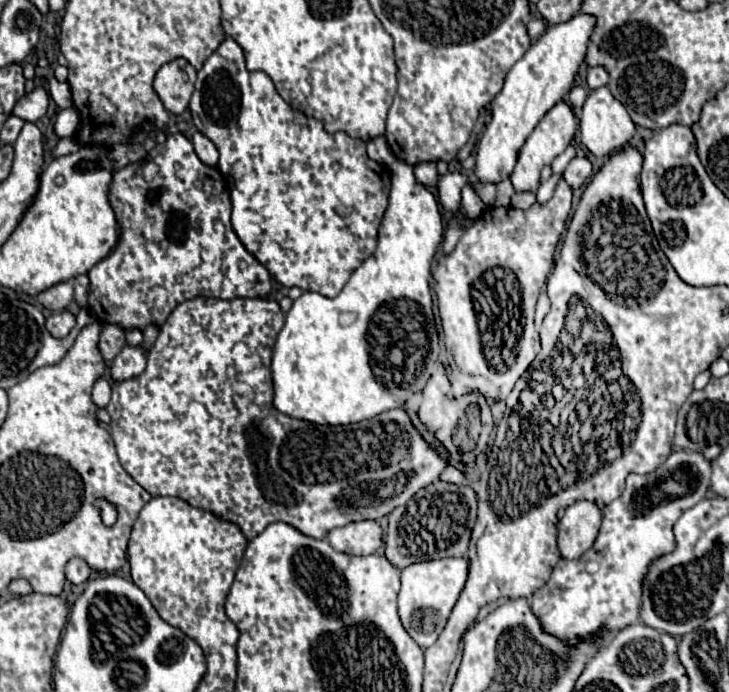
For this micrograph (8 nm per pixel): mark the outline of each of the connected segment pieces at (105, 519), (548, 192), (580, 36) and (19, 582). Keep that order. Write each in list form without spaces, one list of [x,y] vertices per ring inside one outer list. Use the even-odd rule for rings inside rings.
[[[96,499],[94,505],[96,505],[96,509],[100,511],[102,523],[104,523],[106,527],[112,527],[112,525],[116,523],[116,519],[118,519],[118,509],[116,509],[116,505],[110,503],[110,501],[106,501],[106,499]]]
[[[552,175],[548,181],[544,181],[544,183],[538,187],[536,197],[538,197],[538,203],[540,203],[540,205],[544,205],[544,203],[550,201],[550,197],[554,195],[554,189],[556,189],[556,185],[558,185],[560,179],[562,179],[562,175]]]
[[[576,15],[566,23],[546,29],[546,33],[526,51],[526,55],[510,69],[502,91],[492,99],[492,121],[486,127],[474,165],[480,183],[500,183],[510,179],[520,149],[540,123],[540,119],[570,91],[574,75],[584,61],[586,43],[594,29],[592,15]]]
[[[14,579],[10,585],[8,585],[8,591],[12,595],[26,595],[26,593],[32,593],[32,587],[26,579]]]

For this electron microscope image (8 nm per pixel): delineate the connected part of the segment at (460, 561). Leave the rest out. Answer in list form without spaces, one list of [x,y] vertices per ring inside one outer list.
[[[446,557],[434,561],[420,561],[402,569],[400,589],[400,619],[408,635],[420,645],[430,647],[446,627],[446,621],[466,585],[470,561],[466,557]]]

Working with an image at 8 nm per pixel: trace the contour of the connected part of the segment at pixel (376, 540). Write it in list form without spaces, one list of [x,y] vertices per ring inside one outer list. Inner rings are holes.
[[[356,521],[330,531],[328,543],[348,555],[372,555],[384,549],[384,529],[378,521]]]

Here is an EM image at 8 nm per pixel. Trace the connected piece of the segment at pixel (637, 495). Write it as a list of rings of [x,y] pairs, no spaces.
[[[674,451],[654,473],[628,475],[626,491],[614,503],[610,503],[610,507],[602,509],[604,521],[596,543],[578,559],[560,559],[544,587],[534,593],[532,611],[534,615],[538,615],[542,627],[546,627],[546,631],[550,631],[552,635],[558,635],[560,639],[566,639],[566,643],[574,645],[578,643],[578,639],[596,633],[604,623],[610,631],[618,631],[636,623],[640,611],[642,575],[646,575],[650,559],[656,559],[658,555],[670,553],[674,549],[672,525],[686,509],[696,505],[706,495],[708,487],[710,463],[696,451]]]

